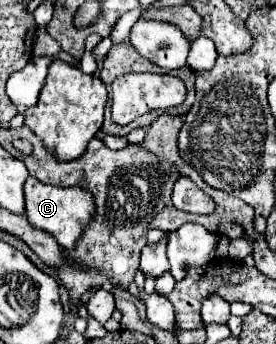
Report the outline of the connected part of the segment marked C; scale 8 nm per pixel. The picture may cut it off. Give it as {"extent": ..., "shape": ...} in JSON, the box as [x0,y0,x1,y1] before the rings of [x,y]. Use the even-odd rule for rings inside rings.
{"extent":[24,177,94,249],"shape":[[[28,177],[24,183],[24,199],[26,199],[26,219],[32,227],[46,231],[48,235],[52,235],[62,247],[72,249],[80,231],[84,231],[88,219],[92,219],[92,211],[94,211],[94,203],[92,203],[92,195],[88,195],[88,191],[78,189],[78,187],[52,187],[52,185],[44,185],[38,179]]]}

